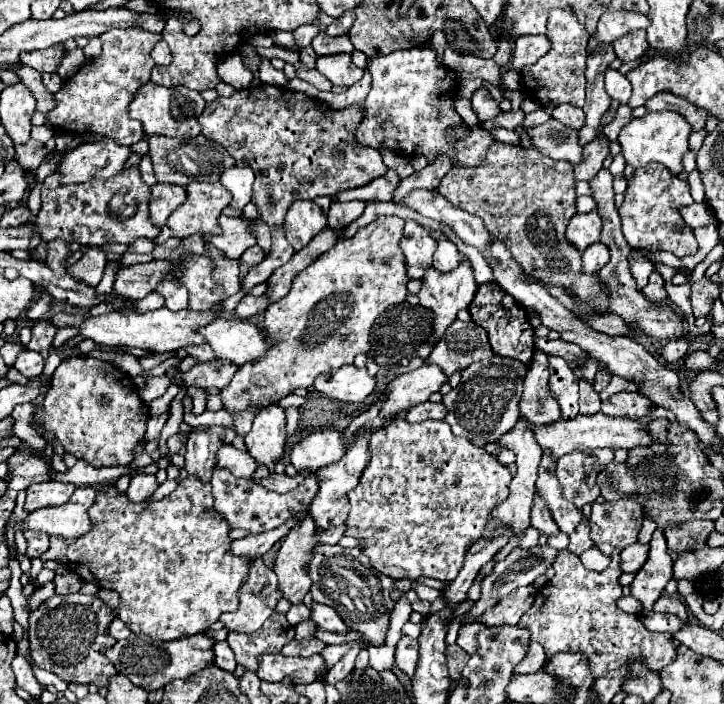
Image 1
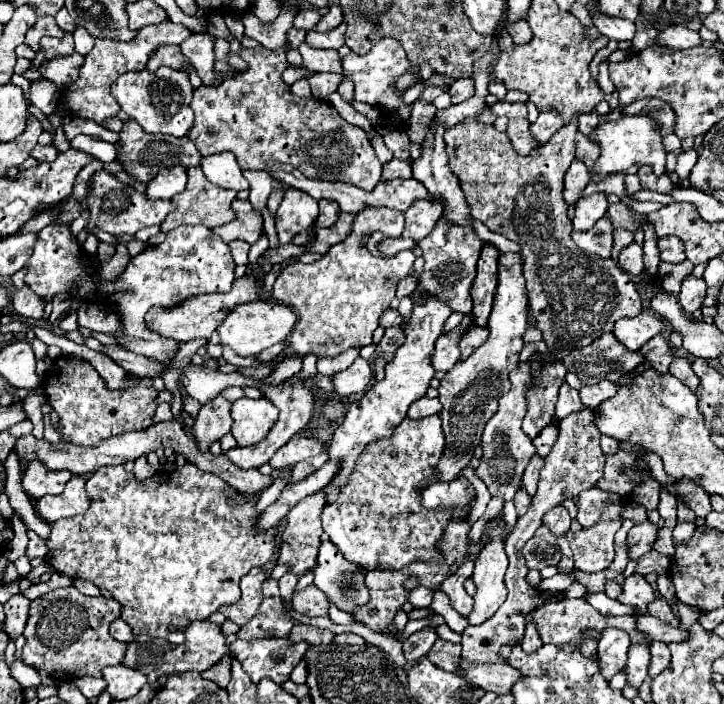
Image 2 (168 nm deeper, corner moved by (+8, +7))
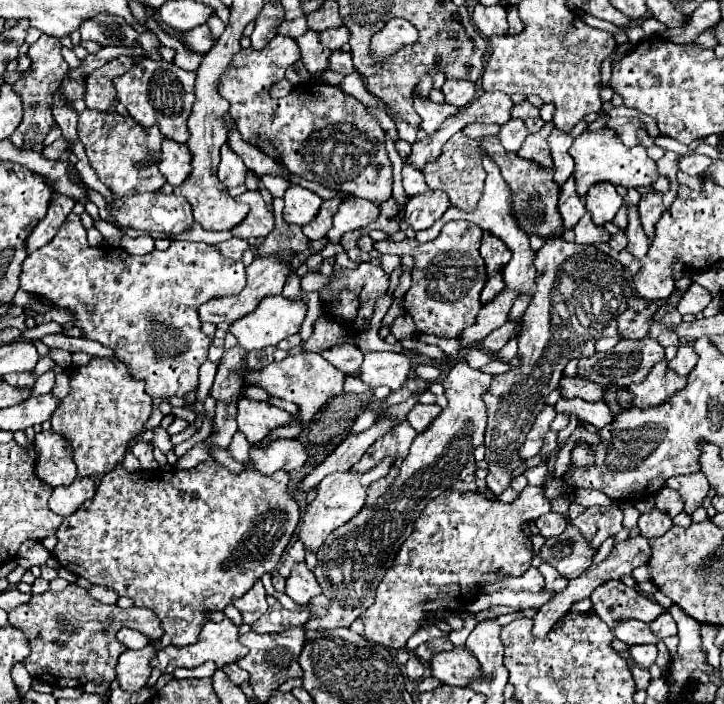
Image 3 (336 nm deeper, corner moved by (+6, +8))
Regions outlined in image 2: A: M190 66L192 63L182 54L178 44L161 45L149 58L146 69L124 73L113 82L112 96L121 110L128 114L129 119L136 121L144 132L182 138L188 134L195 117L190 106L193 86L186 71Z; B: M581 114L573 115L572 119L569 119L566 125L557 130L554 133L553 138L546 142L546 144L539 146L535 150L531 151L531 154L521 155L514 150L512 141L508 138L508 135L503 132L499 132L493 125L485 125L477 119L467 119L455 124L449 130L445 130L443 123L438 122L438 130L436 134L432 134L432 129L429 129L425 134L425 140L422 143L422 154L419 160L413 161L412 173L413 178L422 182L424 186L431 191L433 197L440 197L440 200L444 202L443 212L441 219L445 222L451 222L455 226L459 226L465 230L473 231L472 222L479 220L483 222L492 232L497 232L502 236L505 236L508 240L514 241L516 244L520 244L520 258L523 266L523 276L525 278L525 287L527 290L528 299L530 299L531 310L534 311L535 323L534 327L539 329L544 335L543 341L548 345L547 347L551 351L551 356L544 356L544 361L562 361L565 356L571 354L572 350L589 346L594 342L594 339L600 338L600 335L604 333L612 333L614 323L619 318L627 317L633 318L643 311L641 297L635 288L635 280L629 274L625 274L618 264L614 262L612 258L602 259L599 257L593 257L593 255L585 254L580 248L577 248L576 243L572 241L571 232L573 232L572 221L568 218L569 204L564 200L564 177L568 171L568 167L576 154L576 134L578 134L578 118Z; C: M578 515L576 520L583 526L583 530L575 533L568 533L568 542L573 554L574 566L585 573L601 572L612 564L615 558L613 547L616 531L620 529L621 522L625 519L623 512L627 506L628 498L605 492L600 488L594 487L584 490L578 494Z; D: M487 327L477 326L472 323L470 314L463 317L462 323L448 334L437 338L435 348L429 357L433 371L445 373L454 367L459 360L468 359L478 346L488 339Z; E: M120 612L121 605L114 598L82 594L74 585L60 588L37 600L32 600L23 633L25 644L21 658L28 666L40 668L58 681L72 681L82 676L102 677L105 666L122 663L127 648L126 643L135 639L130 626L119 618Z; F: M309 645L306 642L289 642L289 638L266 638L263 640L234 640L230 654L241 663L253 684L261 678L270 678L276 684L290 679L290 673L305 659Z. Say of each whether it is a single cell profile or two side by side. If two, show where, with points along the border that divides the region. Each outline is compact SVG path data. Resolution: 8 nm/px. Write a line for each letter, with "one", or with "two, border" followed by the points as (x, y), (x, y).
A: two, border (146, 69), (154, 71), (161, 65), (168, 65), (173, 69), (186, 72)
B: two, border (445, 130), (442, 137), (447, 165), (459, 182), (475, 219)
C: two, border (620, 522), (602, 520), (590, 528), (584, 528)
D: two, border (473, 324), (460, 335), (458, 340), (459, 359)
E: two, border (118, 618), (109, 625), (108, 631), (114, 638), (125, 643)
F: one

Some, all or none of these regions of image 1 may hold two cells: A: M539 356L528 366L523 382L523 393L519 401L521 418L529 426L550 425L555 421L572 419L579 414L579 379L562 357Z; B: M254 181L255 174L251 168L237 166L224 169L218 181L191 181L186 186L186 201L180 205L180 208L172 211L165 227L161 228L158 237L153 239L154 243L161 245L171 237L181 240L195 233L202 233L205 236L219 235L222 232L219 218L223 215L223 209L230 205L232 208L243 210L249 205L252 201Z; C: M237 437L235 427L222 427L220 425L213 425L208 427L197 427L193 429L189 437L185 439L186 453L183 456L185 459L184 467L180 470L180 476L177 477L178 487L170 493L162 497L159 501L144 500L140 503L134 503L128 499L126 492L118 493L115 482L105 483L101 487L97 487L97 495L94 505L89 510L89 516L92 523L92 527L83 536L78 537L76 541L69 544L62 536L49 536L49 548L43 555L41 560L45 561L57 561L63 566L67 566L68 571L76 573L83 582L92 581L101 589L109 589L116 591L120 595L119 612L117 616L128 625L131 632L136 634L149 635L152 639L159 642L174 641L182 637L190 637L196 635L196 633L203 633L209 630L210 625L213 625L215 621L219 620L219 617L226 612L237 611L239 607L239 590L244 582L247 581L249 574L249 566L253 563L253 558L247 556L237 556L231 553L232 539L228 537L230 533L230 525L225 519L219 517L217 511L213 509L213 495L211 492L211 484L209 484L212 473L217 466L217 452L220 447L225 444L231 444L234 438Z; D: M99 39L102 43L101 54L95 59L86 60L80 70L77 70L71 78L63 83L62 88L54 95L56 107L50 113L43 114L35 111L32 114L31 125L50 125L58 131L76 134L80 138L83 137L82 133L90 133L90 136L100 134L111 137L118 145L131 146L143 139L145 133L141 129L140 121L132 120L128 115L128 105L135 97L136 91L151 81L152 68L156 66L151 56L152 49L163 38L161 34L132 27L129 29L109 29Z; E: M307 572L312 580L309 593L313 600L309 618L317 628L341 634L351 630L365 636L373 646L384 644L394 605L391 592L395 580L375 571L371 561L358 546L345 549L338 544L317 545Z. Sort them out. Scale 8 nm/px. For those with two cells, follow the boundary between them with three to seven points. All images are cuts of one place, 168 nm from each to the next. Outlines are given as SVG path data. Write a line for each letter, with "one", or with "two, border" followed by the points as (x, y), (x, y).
A: two, border (546, 356), (548, 360), (548, 388), (559, 405), (561, 417)
B: two, border (219, 179), (230, 194), (230, 204)
C: two, border (178, 482), (188, 475), (195, 475), (203, 482), (208, 482)
D: one
E: two, border (313, 602), (328, 604), (341, 618), (348, 630)

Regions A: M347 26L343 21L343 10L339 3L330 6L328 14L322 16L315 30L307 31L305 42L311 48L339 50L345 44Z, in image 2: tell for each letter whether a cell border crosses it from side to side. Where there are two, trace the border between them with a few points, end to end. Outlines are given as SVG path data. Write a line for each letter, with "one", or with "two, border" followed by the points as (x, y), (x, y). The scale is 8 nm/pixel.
A: two, border (343, 21), (328, 31), (315, 30)

